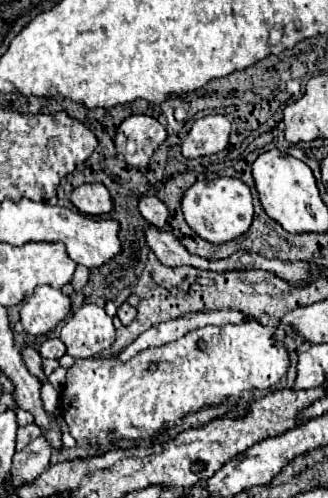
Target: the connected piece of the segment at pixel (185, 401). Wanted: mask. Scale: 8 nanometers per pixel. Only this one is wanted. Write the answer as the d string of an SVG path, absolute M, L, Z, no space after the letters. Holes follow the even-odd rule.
M257 321L223 327L207 325L161 347L145 349L125 363L119 359L77 359L73 367L67 369L67 383L59 409L69 433L79 443L105 445L113 439L155 439L163 427L175 427L191 413L205 407L233 407L243 391L277 385L287 375L289 365L289 351L287 347L279 347L273 327L263 327ZM199 341L205 344L205 349L197 349ZM149 363L157 363L157 369L147 371Z

